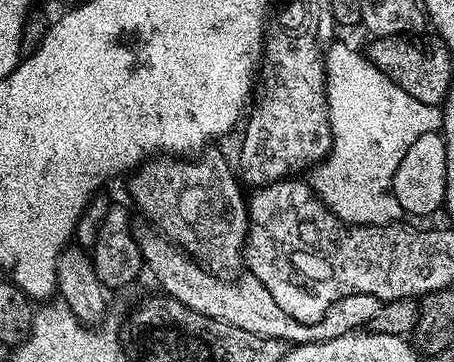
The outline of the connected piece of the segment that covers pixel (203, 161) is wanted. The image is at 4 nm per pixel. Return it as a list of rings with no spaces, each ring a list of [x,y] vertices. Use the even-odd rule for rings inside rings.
[[[212,145],[199,152],[197,163],[192,161],[177,161],[172,157],[156,157],[145,162],[131,176],[128,191],[136,202],[136,207],[153,223],[155,230],[162,234],[181,250],[207,268],[209,272],[232,273],[242,263],[244,241],[248,234],[248,208],[245,196],[240,196],[237,176],[234,167],[228,164],[228,159],[219,151],[219,146]]]

